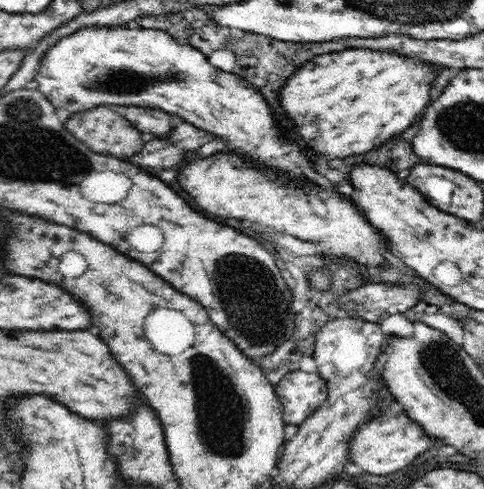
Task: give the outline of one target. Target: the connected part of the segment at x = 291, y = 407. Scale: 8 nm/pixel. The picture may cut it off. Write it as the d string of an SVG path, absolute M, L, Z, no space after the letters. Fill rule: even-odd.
M294 370L274 383L275 393L282 403L282 418L289 425L304 422L326 399L328 387L320 374Z

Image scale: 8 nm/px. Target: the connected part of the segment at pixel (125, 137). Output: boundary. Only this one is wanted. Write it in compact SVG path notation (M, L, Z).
M109 105L78 111L67 119L64 126L96 154L112 154L116 158L124 159L138 154L144 146L140 131L124 116L112 111Z

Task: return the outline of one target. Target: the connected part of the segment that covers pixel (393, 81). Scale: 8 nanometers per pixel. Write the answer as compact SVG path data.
M350 48L342 52L329 52L315 56L302 64L282 86L280 105L294 120L300 138L328 158L342 158L352 154L362 154L374 147L379 147L388 138L395 138L407 132L415 125L416 118L421 118L434 98L432 96L432 80L440 74L441 65L427 63L416 57L407 57L386 50L364 50Z

